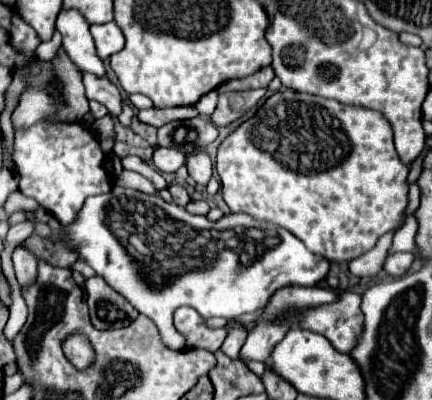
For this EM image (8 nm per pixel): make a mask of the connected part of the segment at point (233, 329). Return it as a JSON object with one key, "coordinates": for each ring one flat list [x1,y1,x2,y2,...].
{"coordinates":[[230,321,230,323,226,325,226,329,228,329,228,335,226,335,226,339,224,339,222,351,224,351,228,357,238,359,240,349,242,349,242,345,244,345,244,341,246,341,248,331,242,331,242,323,238,323,238,321]]}

